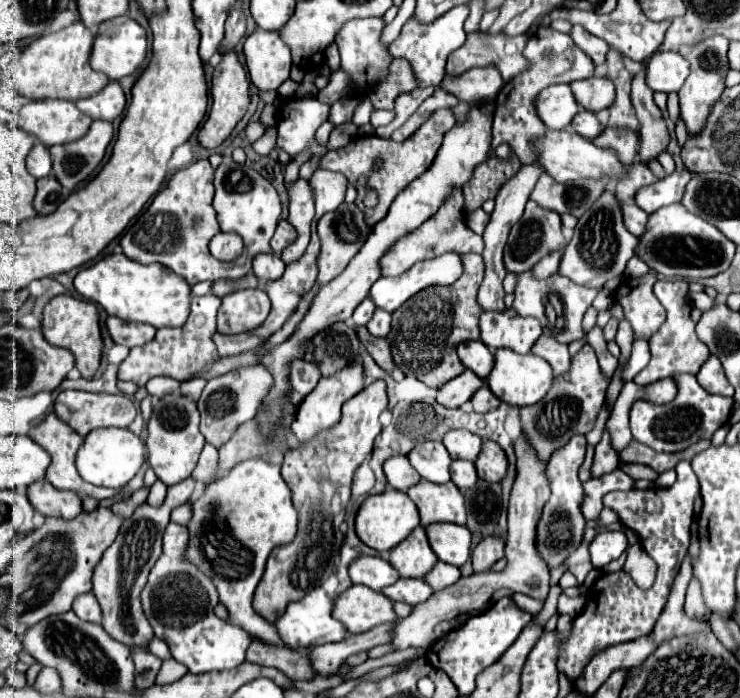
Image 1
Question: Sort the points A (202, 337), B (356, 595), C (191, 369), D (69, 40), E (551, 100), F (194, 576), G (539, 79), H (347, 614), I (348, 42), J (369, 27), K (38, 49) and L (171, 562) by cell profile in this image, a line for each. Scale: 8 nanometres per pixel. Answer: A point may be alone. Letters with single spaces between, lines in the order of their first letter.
A C
B H
D K
E
F L
G
I J

